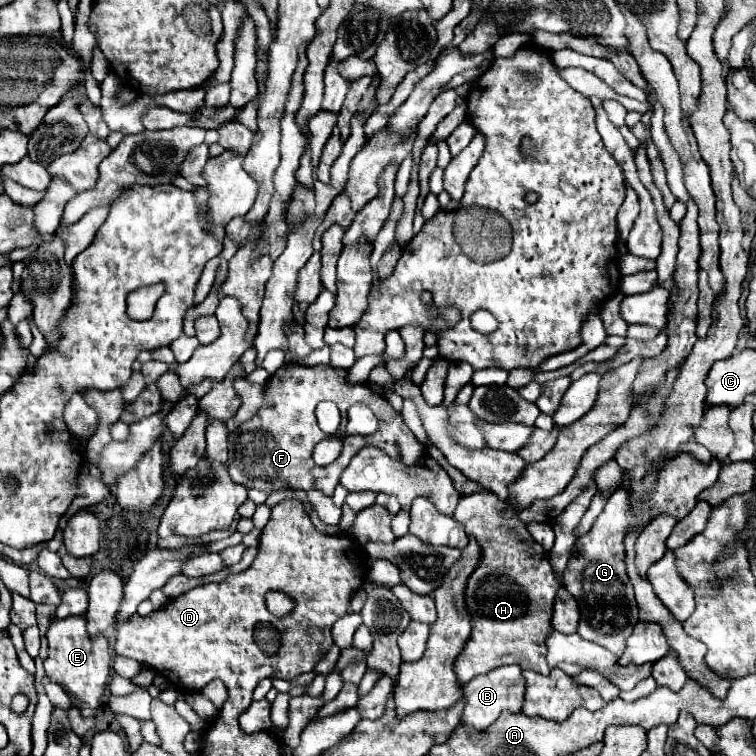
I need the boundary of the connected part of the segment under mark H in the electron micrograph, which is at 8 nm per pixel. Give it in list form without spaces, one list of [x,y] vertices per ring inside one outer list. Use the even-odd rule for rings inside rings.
[[[489,491],[471,493],[459,499],[459,505],[453,513],[453,517],[465,525],[465,533],[473,535],[481,547],[481,565],[477,565],[477,569],[469,577],[467,591],[465,591],[465,605],[469,607],[469,611],[473,611],[471,615],[473,631],[471,631],[469,643],[465,645],[465,651],[457,657],[457,663],[455,663],[457,681],[463,685],[475,675],[489,673],[491,669],[509,665],[509,663],[515,663],[521,669],[531,669],[541,675],[549,675],[549,667],[545,661],[545,653],[547,653],[545,639],[549,635],[547,631],[551,631],[551,607],[553,607],[553,599],[559,585],[553,577],[553,569],[549,565],[547,551],[543,549],[543,545],[539,545],[527,533],[525,523],[513,513],[513,509],[493,507],[493,501],[499,501],[499,499],[497,495]]]

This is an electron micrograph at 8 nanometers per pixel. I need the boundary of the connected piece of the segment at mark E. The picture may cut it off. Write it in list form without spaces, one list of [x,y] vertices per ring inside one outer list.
[[[69,617],[51,621],[47,641],[49,641],[49,657],[45,659],[47,677],[67,691],[67,695],[71,697],[71,705],[77,707],[83,717],[93,717],[101,705],[112,670],[107,639],[101,635],[89,639],[89,633],[85,629],[85,617]]]

